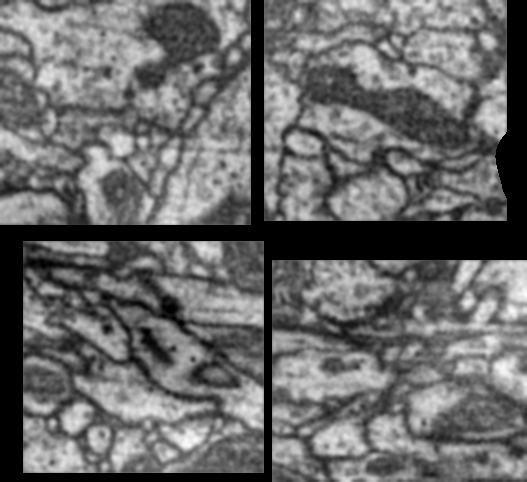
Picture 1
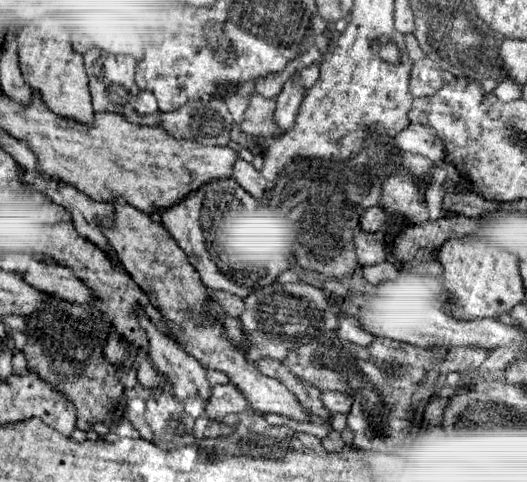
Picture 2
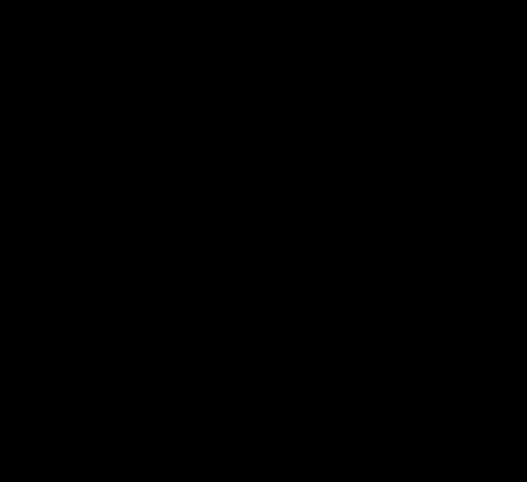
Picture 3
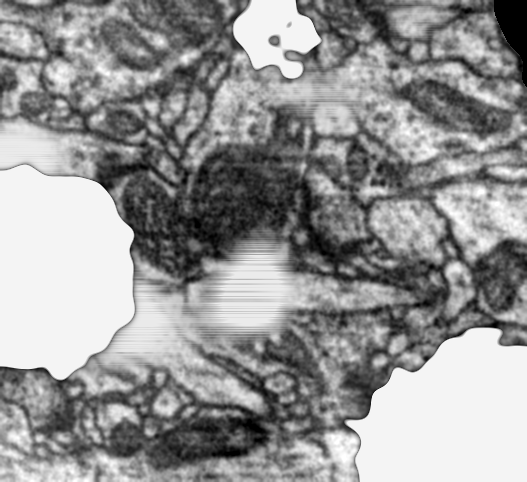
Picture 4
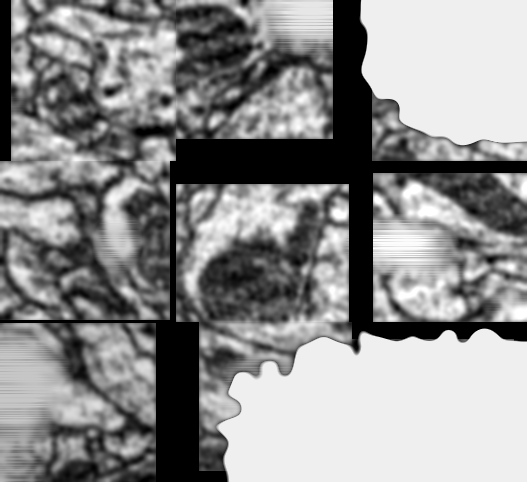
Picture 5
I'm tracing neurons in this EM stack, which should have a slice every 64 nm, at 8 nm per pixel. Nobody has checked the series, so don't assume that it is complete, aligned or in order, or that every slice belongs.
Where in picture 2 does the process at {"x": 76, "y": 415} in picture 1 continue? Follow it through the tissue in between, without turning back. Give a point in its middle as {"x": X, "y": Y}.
{"x": 127, "y": 376}

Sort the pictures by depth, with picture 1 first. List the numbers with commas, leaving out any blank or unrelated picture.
1, 5, 4, 2

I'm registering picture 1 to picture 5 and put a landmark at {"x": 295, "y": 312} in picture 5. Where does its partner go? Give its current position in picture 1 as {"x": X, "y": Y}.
{"x": 299, "y": 284}

